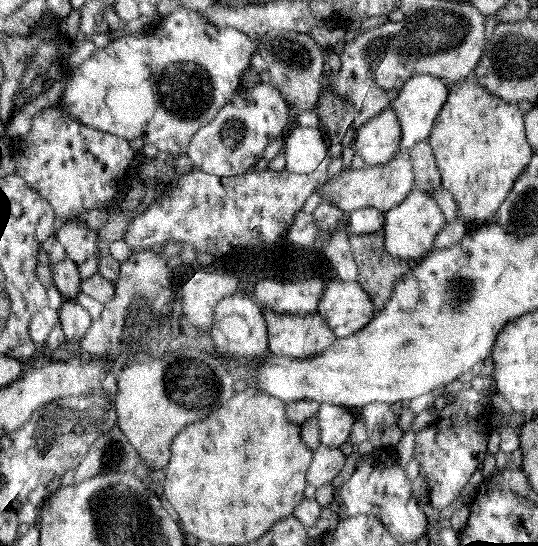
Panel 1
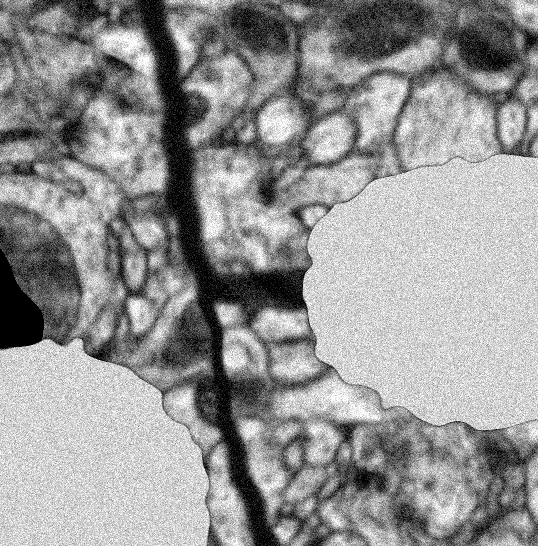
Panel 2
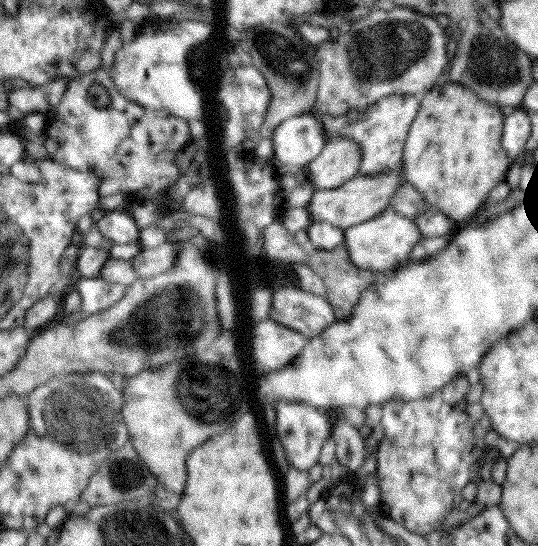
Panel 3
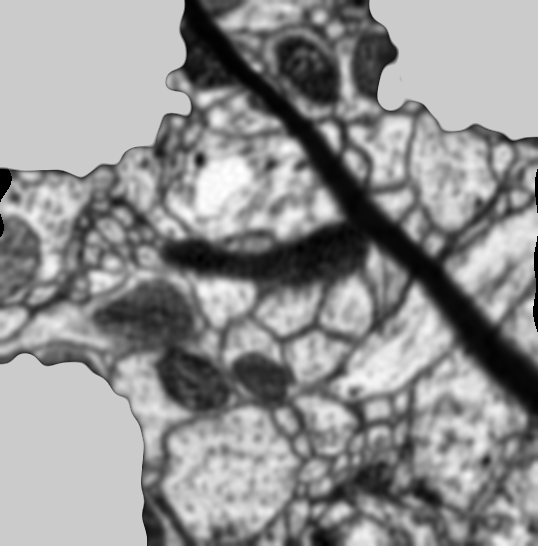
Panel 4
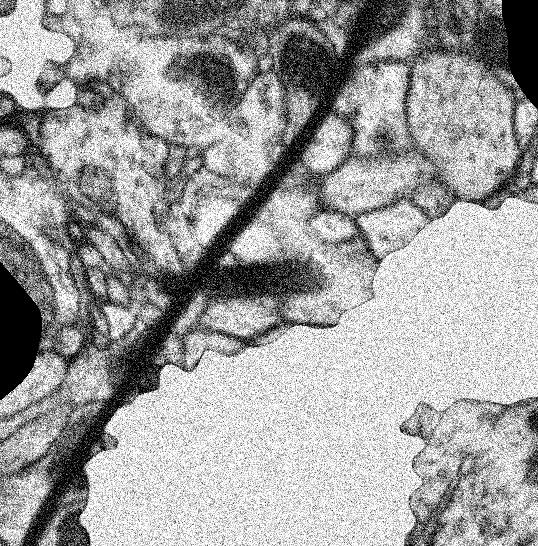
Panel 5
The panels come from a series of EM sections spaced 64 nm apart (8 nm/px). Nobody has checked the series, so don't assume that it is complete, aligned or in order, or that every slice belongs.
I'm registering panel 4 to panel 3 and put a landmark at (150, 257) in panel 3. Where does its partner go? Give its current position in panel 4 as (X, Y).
(135, 254)

